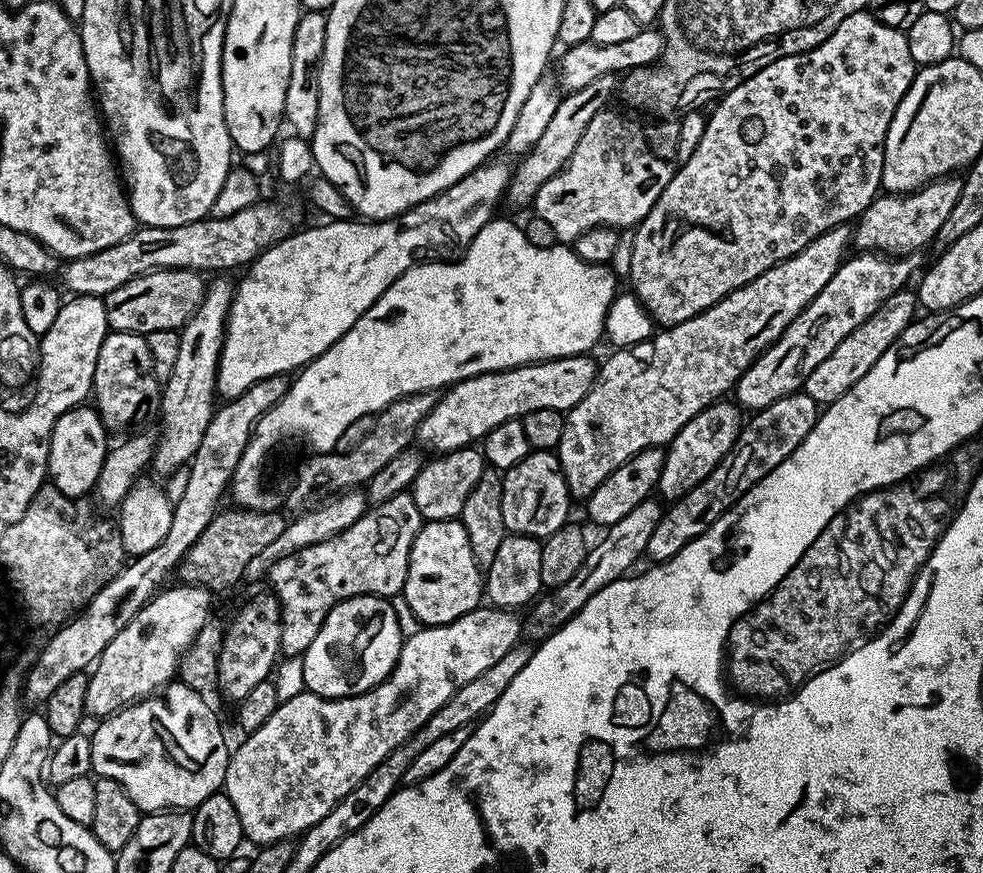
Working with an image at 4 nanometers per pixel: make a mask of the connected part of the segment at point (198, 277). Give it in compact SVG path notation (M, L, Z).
M160 268L157 272L147 272L118 286L118 290L103 297L108 327L114 332L138 332L141 334L147 334L154 330L170 330L171 328L179 330L196 313L198 306L204 300L205 291L205 277L199 272L191 272L188 268Z

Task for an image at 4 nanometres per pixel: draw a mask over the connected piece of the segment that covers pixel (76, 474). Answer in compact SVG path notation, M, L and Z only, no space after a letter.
M81 406L66 410L54 422L50 438L47 479L62 494L73 498L84 498L95 489L104 459L110 449L110 434L104 429L99 412L92 406Z

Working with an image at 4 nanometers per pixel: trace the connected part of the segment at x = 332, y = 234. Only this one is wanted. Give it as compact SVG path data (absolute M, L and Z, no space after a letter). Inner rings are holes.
M496 158L491 162L481 164L479 168L474 169L470 174L466 174L466 178L454 182L454 186L442 190L434 198L430 198L426 202L418 202L418 206L414 206L408 212L403 212L400 216L392 217L391 220L353 218L350 220L320 222L324 224L318 225L317 228L304 228L301 232L300 229L293 231L291 236L287 236L282 242L278 242L272 245L271 248L267 248L265 252L260 253L251 264L247 265L246 271L243 273L243 275L245 274L244 281L235 285L232 294L232 305L228 311L228 322L224 329L224 345L220 351L220 365L216 375L217 393L225 401L230 401L238 398L246 390L250 390L250 386L254 386L254 382L262 382L262 378L295 373L303 368L305 364L310 363L311 360L317 360L326 350L330 350L334 346L334 342L338 342L338 338L342 338L342 334L346 334L346 330L350 330L350 326L354 326L358 322L358 318L362 318L362 314L366 314L366 310L370 310L370 306L374 306L374 302L378 302L380 295L399 276L406 274L406 270L410 270L415 264L423 264L425 261L451 262L460 259L470 246L470 242L474 242L476 235L497 215L496 207L505 203L505 196L508 184L511 182L513 169L511 163L509 165L503 164L500 158Z

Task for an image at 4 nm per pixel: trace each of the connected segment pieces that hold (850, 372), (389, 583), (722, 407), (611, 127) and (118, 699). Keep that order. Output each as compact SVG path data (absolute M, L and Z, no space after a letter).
M901 290L886 298L886 302L882 302L882 306L878 306L878 310L874 310L874 314L870 314L870 318L862 322L862 326L858 326L858 330L846 334L846 338L842 338L842 342L834 346L834 354L830 354L830 358L818 362L818 366L810 370L802 391L814 398L817 406L833 404L868 373L870 366L874 366L874 362L878 362L878 358L882 358L882 354L890 350L890 346L894 346L897 338L912 325L917 316L918 301L915 291Z
M400 492L384 504L367 509L349 528L317 544L275 561L266 575L271 591L280 604L282 618L281 653L285 657L301 656L318 638L326 614L338 602L355 596L391 598L404 591L410 550L422 521L414 498Z
M713 402L703 408L698 415L690 418L682 430L678 430L664 453L664 465L658 485L658 492L665 501L681 500L687 492L694 490L722 462L722 458L736 444L742 427L741 409L735 403Z
M603 110L590 120L586 132L578 141L574 154L560 172L541 185L534 201L534 211L560 242L575 242L586 230L615 228L632 230L650 214L654 202L666 190L677 170L676 147L679 123L672 118L641 118L636 114Z
M191 582L183 583L177 588L165 587L158 591L118 633L118 638L102 650L86 686L84 710L89 717L112 716L129 704L135 704L173 683L181 658L196 641L196 635L209 623L208 611L214 600L213 593L208 589Z

